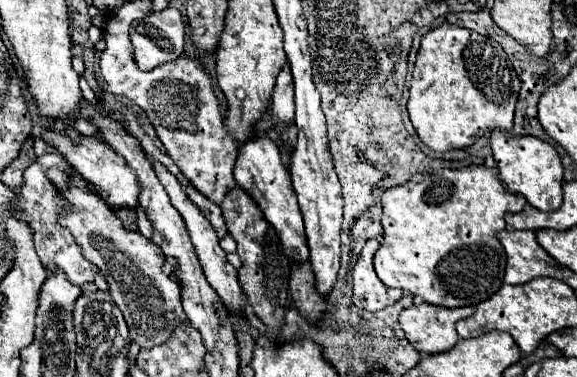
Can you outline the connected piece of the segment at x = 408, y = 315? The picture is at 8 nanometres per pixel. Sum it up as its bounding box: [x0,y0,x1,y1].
[399,304,475,354]

